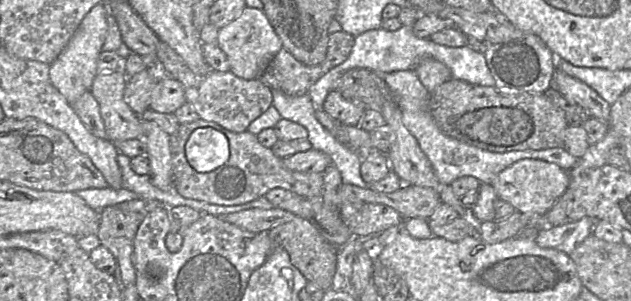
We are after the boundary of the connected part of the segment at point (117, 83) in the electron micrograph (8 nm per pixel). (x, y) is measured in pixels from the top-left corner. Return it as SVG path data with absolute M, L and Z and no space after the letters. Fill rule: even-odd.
M121 71L98 73L91 92L97 100L109 140L120 143L139 139L143 134L143 119L125 102L128 78Z

